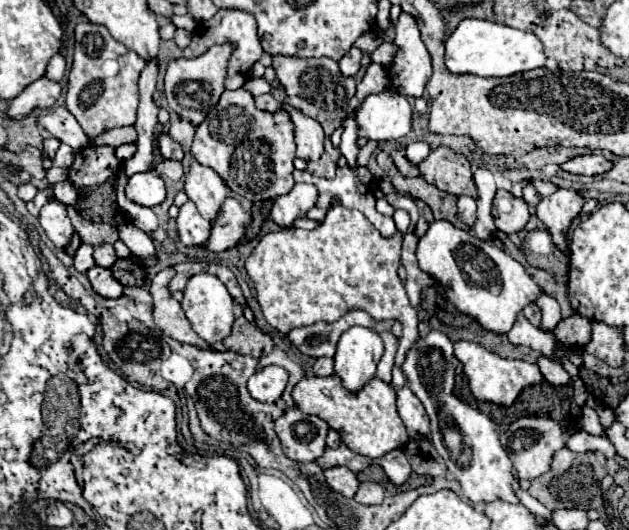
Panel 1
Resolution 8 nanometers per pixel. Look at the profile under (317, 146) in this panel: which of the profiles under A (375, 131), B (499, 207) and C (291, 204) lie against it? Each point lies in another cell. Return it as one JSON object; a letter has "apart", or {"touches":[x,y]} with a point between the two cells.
{"A":"apart","B":"apart","C":"apart"}

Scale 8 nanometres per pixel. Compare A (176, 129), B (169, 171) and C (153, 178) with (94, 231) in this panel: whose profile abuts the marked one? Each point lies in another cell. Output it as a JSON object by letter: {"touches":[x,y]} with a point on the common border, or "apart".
{"A":"apart","B":"apart","C":"apart"}

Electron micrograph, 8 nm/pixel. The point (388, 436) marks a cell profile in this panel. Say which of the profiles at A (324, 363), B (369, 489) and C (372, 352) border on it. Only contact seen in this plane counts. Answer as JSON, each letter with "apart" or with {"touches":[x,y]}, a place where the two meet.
{"A":{"touches":[321,375]},"B":"apart","C":{"touches":[352,390]}}

